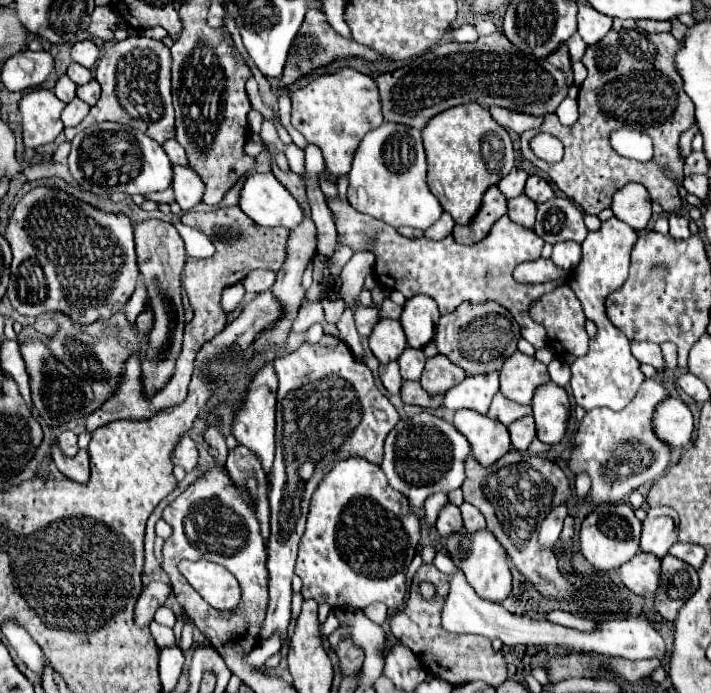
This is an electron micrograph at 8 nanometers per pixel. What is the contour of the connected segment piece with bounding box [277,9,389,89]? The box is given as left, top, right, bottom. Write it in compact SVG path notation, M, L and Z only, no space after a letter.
M319 9L307 11L305 21L303 21L303 25L299 29L299 35L295 37L295 41L293 41L293 45L289 49L289 57L287 57L287 63L285 63L285 69L283 69L283 75L281 75L277 87L287 89L297 79L301 79L305 75L311 75L315 69L327 67L337 59L349 59L349 57L361 57L361 59L367 59L367 61L389 61L387 57L381 57L379 53L373 53L373 49L369 49L365 45L359 45L357 41L345 39L339 33L335 33L335 29L325 21L323 11L319 11Z

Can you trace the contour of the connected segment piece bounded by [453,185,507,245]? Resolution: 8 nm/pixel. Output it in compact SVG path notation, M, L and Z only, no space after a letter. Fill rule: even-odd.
M491 185L485 191L481 209L473 217L473 221L469 225L455 225L455 229L453 229L455 241L461 243L461 245L471 245L471 243L481 241L489 233L489 229L493 227L493 223L499 217L503 217L505 213L507 213L507 199L497 189L497 185Z

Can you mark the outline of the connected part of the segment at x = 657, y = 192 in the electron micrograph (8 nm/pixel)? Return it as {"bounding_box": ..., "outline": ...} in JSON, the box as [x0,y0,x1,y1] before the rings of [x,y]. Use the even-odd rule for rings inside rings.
{"bounding_box":[521,19,695,215],"outline":[[[613,19],[611,31],[599,43],[587,47],[587,51],[583,55],[583,65],[587,67],[589,75],[579,89],[579,119],[577,119],[577,123],[571,125],[571,129],[569,129],[569,127],[563,127],[555,115],[545,115],[545,121],[539,127],[539,131],[557,137],[565,145],[563,159],[559,163],[547,163],[547,161],[537,159],[533,155],[533,151],[529,149],[529,139],[531,139],[533,131],[521,133],[521,153],[523,153],[523,157],[527,161],[531,161],[535,167],[539,167],[543,173],[547,173],[549,179],[589,215],[599,215],[603,209],[607,209],[611,205],[613,193],[617,189],[625,187],[627,183],[645,185],[651,199],[657,201],[663,207],[665,213],[677,213],[681,209],[681,197],[679,197],[679,191],[677,191],[677,183],[667,179],[661,169],[669,167],[673,173],[679,175],[679,179],[683,179],[683,159],[679,155],[679,135],[695,123],[695,105],[685,95],[683,79],[675,69],[673,55],[677,53],[677,49],[679,49],[679,41],[671,33],[653,33],[651,35],[647,31],[637,29],[637,25],[631,25],[631,21]],[[623,125],[639,129],[653,139],[655,157],[651,161],[641,163],[641,161],[625,159],[611,149],[609,133],[617,127],[623,127]]]}

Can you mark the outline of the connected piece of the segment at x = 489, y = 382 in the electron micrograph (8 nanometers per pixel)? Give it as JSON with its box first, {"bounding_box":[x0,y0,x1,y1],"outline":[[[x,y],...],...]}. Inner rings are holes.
{"bounding_box":[445,373,499,415],"outline":[[[489,373],[489,375],[475,375],[475,377],[465,377],[457,387],[449,389],[445,393],[445,407],[451,411],[457,409],[473,409],[481,415],[487,413],[491,399],[499,391],[499,375]]]}

